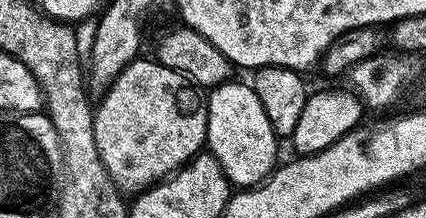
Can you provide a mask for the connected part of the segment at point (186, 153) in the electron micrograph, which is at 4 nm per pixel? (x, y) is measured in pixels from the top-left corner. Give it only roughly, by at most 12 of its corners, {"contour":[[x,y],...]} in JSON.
{"contour":[[155,59],[122,71],[94,135],[124,195],[205,152],[208,102]]}

